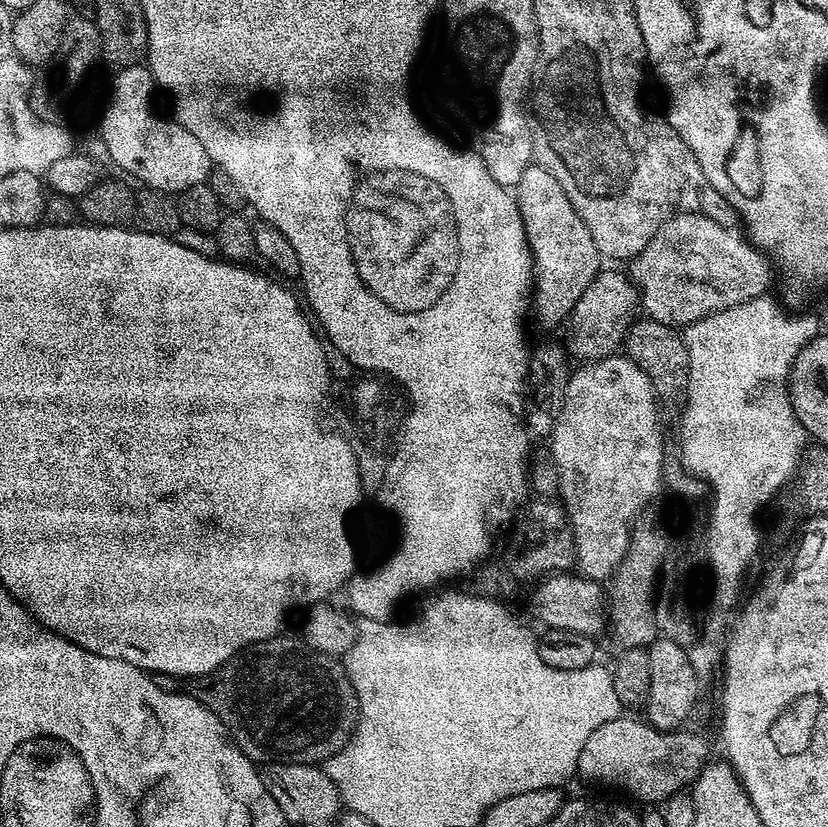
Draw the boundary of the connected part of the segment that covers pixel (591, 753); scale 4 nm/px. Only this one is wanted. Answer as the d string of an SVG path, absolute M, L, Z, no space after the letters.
M622 714L616 720L602 722L586 738L578 758L578 772L581 777L601 780L645 800L648 806L656 806L691 785L709 759L708 744L696 732L661 732L643 719L631 720L628 716L631 715Z

